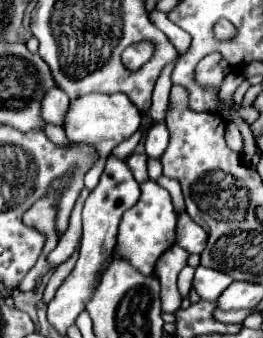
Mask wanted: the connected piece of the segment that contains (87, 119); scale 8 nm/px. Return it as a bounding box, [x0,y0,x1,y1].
[62,93,140,189]

